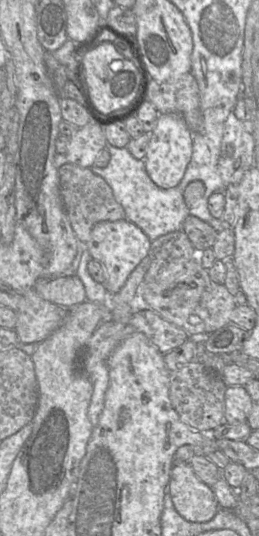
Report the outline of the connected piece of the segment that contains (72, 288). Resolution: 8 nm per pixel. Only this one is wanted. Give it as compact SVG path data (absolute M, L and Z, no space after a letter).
M77 275L41 276L34 286L44 299L64 309L86 301L86 291Z

